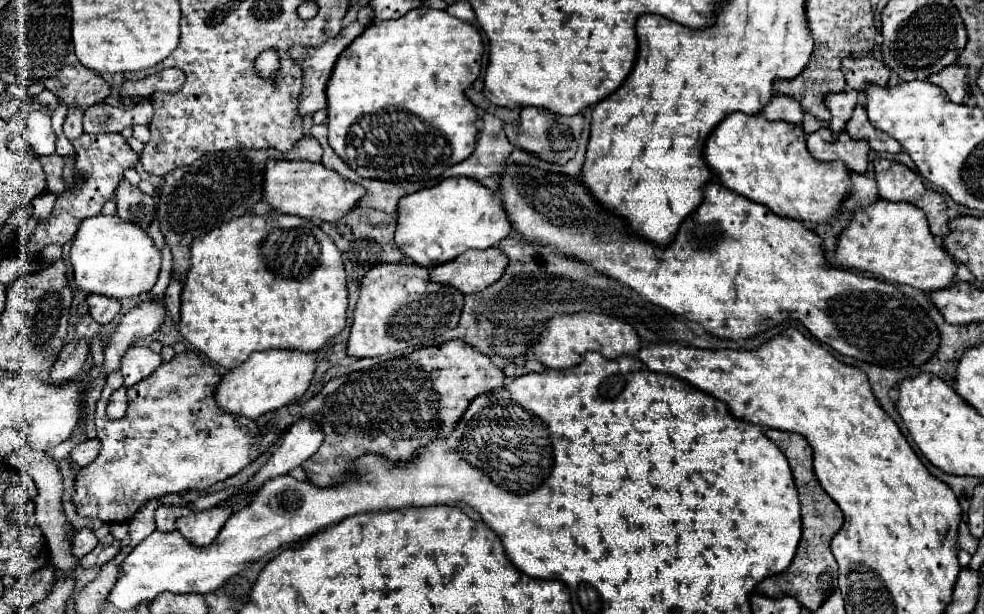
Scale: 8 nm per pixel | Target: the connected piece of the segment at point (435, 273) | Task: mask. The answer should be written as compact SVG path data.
M492 247L486 251L470 249L450 263L442 263L430 271L430 281L450 285L460 293L478 293L500 279L508 265L508 257Z

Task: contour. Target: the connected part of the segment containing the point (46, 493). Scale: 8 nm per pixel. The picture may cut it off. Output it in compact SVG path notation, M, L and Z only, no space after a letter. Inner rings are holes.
M18 449L14 451L12 455L8 455L8 463L18 467L20 471L24 471L26 475L30 475L38 487L38 497L36 497L36 521L38 521L38 527L42 529L46 541L48 541L48 547L50 547L50 555L52 555L52 561L54 561L54 567L68 573L74 569L76 561L74 557L70 555L68 551L68 533L72 531L68 519L64 517L64 509L62 509L62 473L58 469L58 465L52 461L52 457L48 453L38 453L38 451L32 451L32 449Z

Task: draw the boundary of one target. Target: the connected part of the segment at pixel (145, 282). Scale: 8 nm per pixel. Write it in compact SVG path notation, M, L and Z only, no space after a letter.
M96 215L96 217L88 217L88 219L80 221L78 231L74 235L72 249L70 249L70 263L74 267L74 281L76 281L78 289L82 289L86 293L112 297L112 299L124 299L124 297L142 295L152 289L152 285L156 283L158 273L160 273L162 257L160 257L160 251L154 247L152 239L146 235L146 231L142 231L138 225L126 223L116 215L114 217Z

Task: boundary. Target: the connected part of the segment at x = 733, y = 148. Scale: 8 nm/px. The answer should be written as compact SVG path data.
M742 111L728 115L708 135L704 145L704 161L726 189L744 195L750 201L766 205L776 215L790 217L796 221L832 221L838 213L838 203L850 191L850 171L842 161L816 161L806 149L806 135L800 125L790 125L786 121L766 121L762 115L746 115Z

